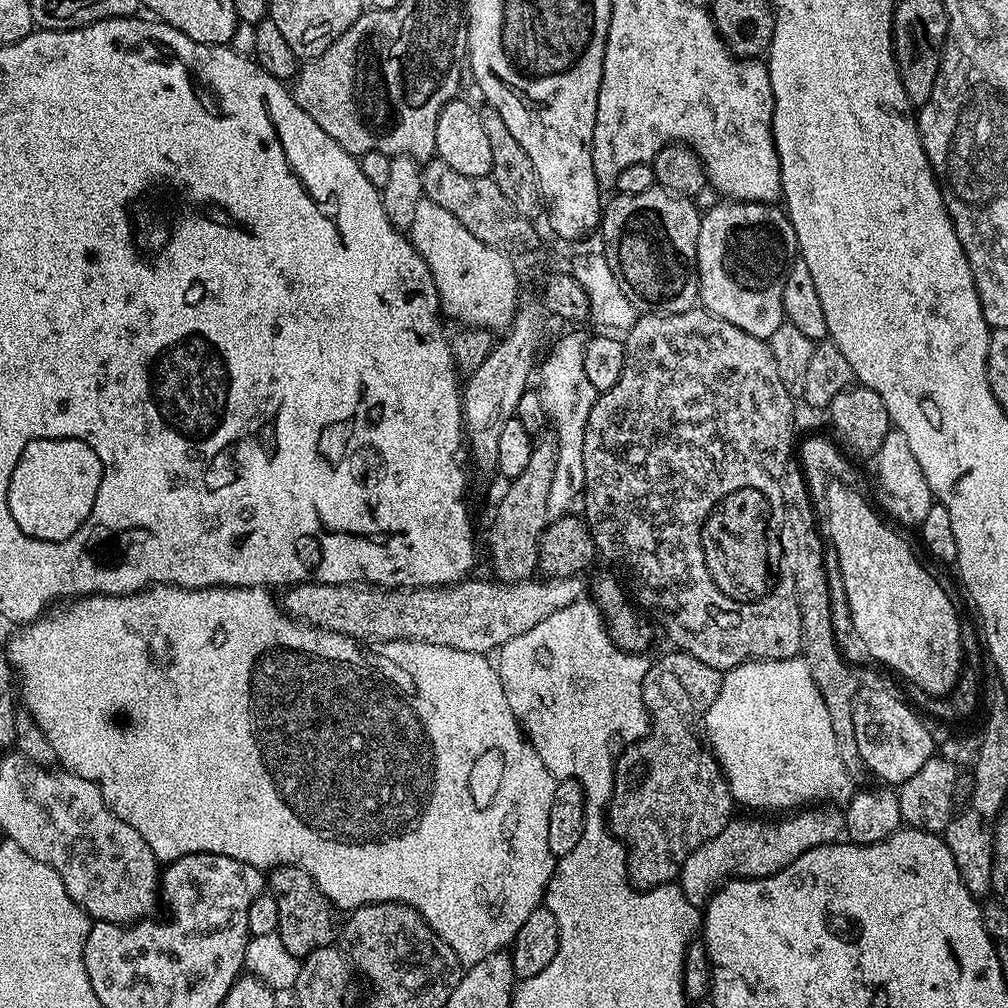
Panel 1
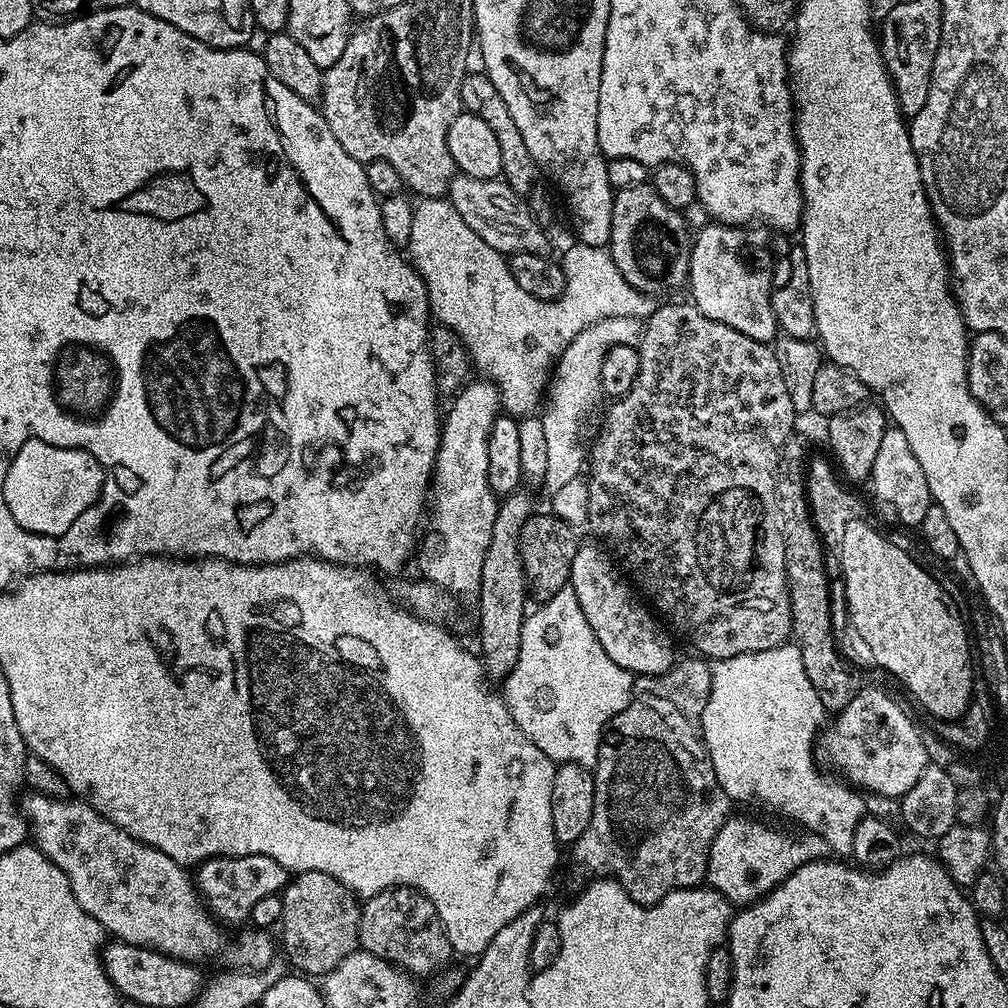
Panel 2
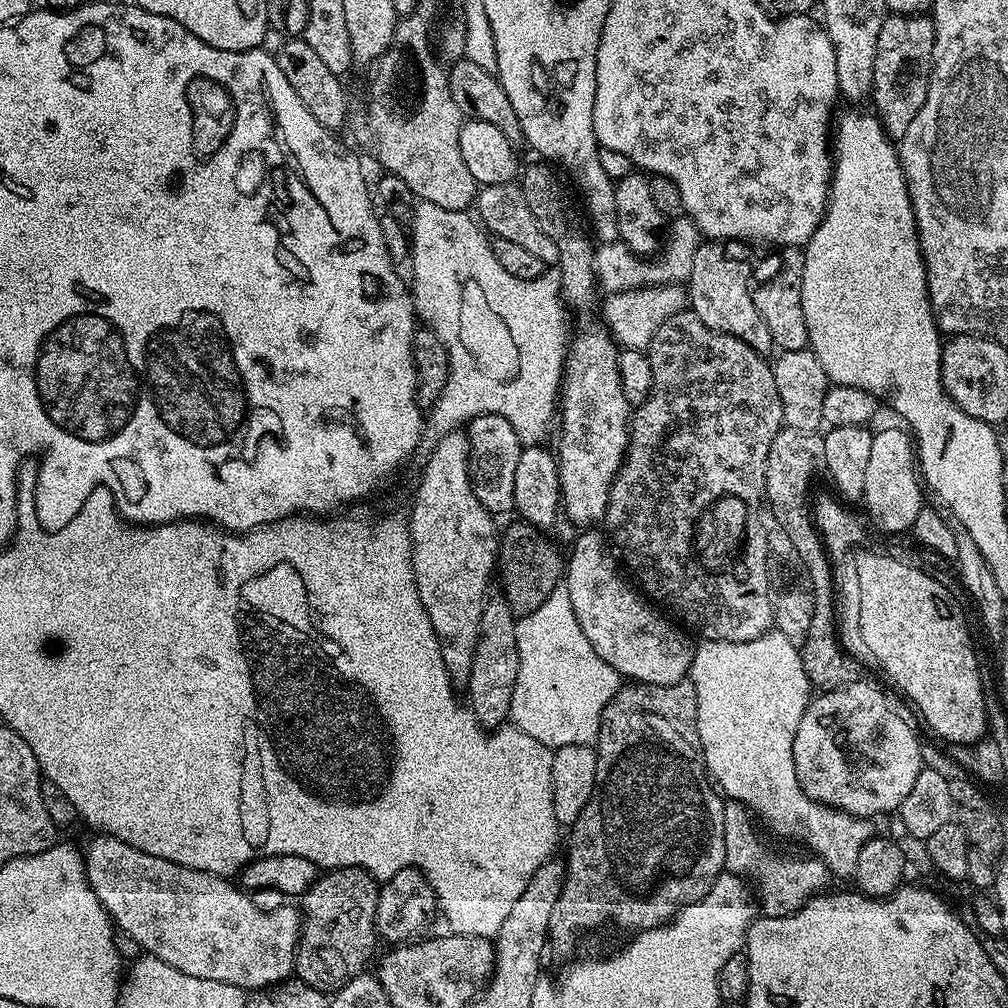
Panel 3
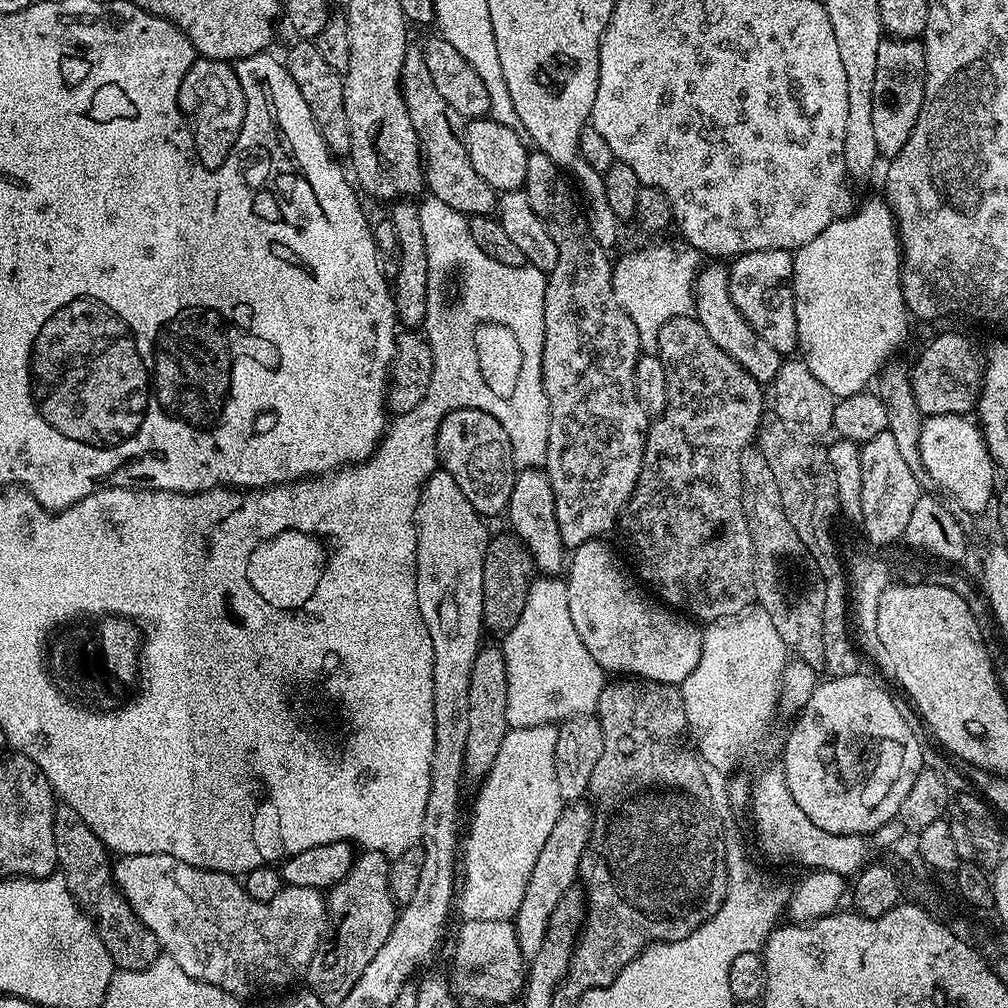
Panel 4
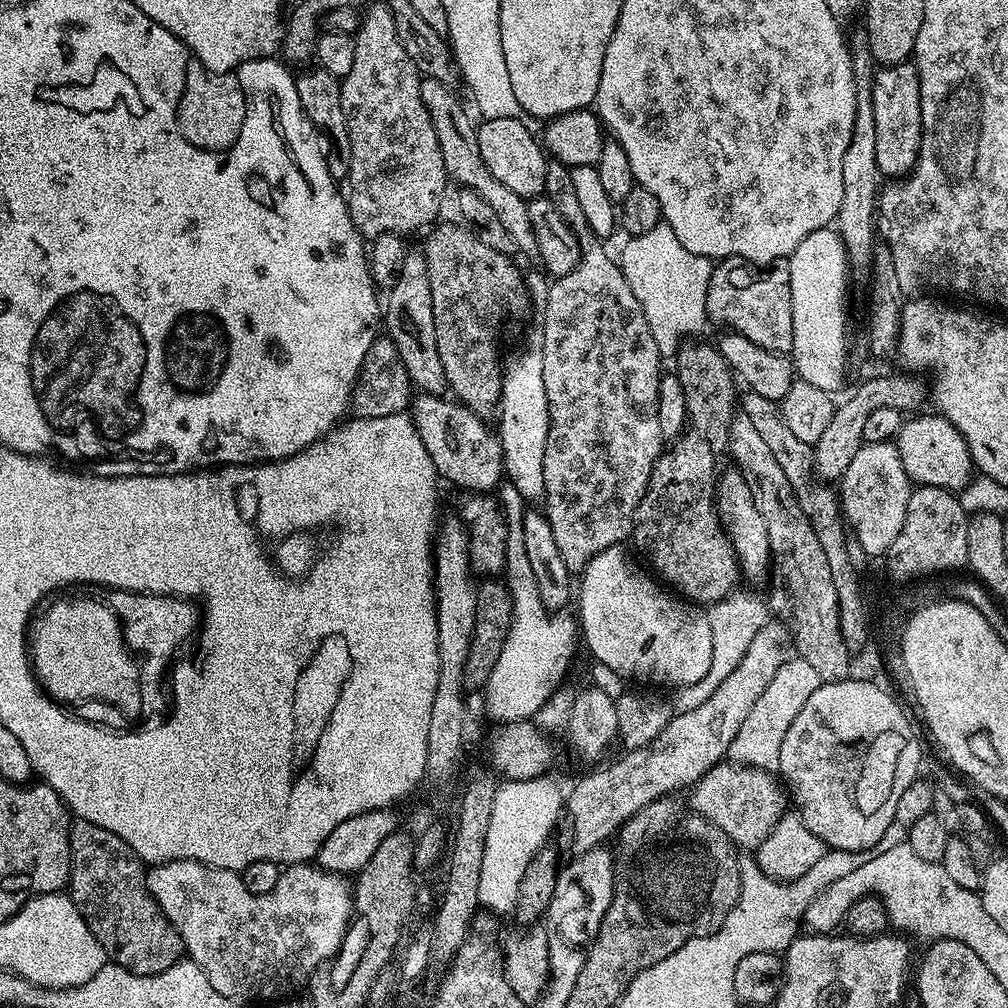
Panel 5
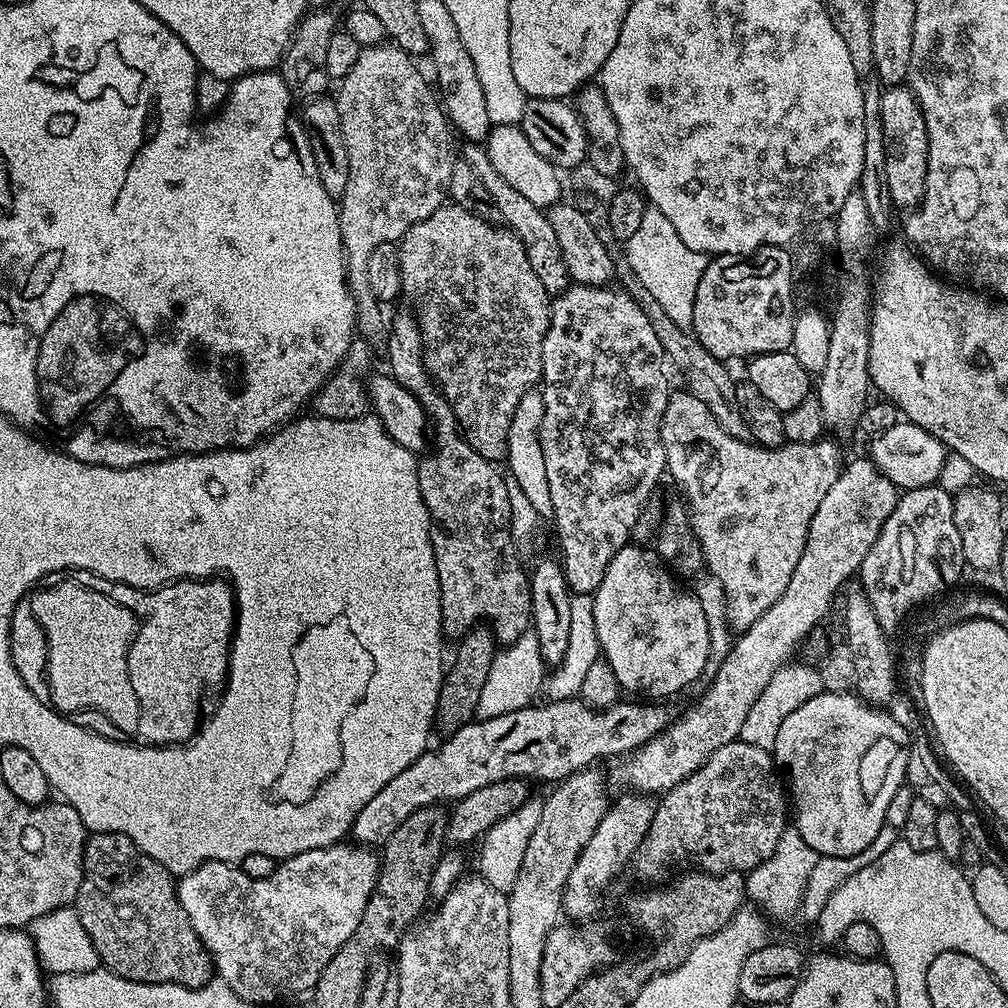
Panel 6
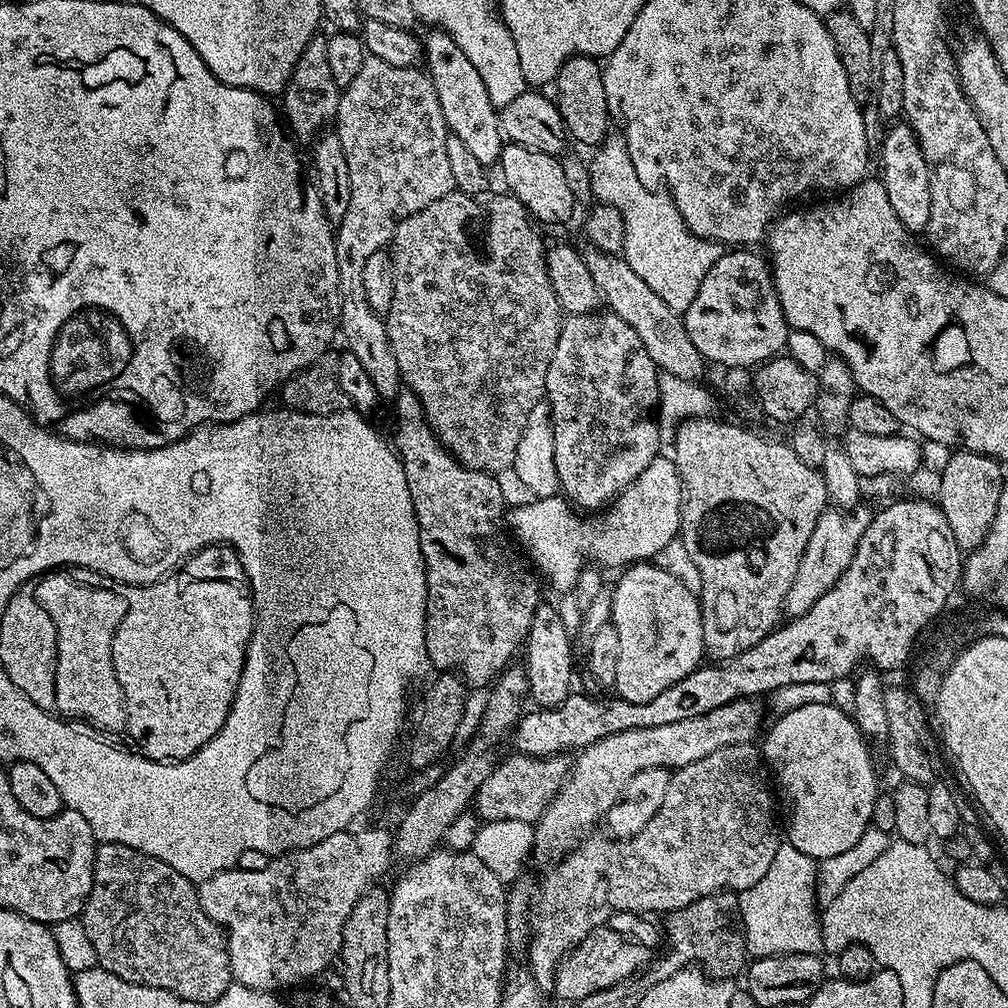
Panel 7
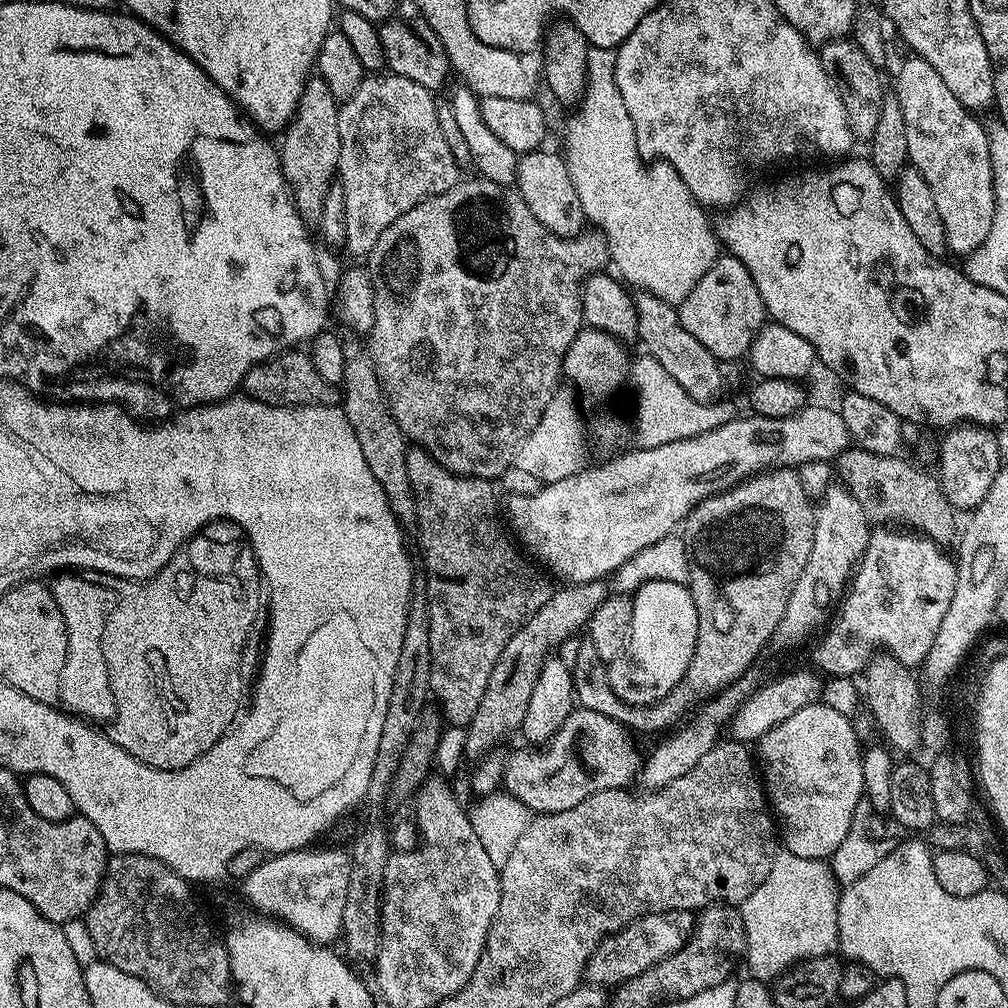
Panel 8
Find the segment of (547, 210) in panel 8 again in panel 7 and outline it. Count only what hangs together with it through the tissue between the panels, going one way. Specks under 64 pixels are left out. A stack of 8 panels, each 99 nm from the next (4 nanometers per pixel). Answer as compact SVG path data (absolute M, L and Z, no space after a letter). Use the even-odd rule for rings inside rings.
M505 143L498 161L498 169L504 175L504 184L509 193L528 211L533 221L544 224L556 224L559 220L568 220L576 208L576 196L572 193L572 184L551 152L539 152L537 148L527 148L517 144Z

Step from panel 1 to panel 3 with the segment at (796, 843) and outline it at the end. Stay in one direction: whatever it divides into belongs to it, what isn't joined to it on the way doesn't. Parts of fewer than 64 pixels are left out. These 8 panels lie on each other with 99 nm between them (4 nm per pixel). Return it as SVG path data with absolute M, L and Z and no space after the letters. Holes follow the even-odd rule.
M728 800L724 806L724 866L727 871L743 878L754 889L755 899L765 916L789 916L813 896L829 887L830 873L821 860L787 860L771 852L752 829L750 813L736 800Z

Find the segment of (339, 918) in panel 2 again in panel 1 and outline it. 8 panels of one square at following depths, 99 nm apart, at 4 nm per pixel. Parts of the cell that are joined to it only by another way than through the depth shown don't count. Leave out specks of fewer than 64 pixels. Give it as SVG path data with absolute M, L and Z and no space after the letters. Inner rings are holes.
M282 864L271 869L266 876L266 888L271 892L274 902L278 902L278 935L282 938L282 946L290 950L298 958L309 956L314 950L329 947L338 936L337 909L318 890L314 878L306 874L306 870L295 868L293 864Z

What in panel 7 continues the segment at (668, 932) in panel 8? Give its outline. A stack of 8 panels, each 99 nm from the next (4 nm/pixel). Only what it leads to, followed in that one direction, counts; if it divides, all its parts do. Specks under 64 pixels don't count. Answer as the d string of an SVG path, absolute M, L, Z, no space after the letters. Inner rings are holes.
M618 912L611 916L603 928L595 928L560 961L556 970L554 992L564 1000L578 1002L587 996L596 996L598 990L606 990L626 978L635 976L661 947L660 928L652 920L655 919L634 912Z

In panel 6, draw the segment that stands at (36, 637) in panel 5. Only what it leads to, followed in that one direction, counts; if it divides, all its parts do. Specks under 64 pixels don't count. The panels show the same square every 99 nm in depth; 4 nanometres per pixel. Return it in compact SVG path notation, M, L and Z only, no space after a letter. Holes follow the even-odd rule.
M72 578L62 581L61 584L43 588L36 590L41 592L31 593L30 603L34 618L45 632L48 651L45 670L49 682L51 707L61 714L97 712L98 715L105 716L118 731L135 734L138 730L140 707L138 697L134 695L134 686L130 686L128 646L138 627L138 620L132 609L121 601L112 600L106 594L98 594L98 590L90 590L76 583Z

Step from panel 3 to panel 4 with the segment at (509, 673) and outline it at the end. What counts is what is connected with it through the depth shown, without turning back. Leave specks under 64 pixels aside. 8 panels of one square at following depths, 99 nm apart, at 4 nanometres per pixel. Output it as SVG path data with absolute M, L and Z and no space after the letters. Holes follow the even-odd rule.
M481 647L474 658L474 670L470 670L470 706L468 708L468 732L466 733L466 754L464 755L464 775L470 781L483 781L498 750L502 750L502 738L508 733L506 718L506 662L499 647Z

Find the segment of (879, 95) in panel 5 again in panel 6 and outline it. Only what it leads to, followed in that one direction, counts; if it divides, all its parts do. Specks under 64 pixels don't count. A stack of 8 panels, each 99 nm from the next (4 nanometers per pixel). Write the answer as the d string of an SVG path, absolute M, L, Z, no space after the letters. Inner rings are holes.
M888 86L881 94L883 145L886 154L887 189L897 209L912 210L924 199L928 169L928 135L926 118L912 89L907 86Z

